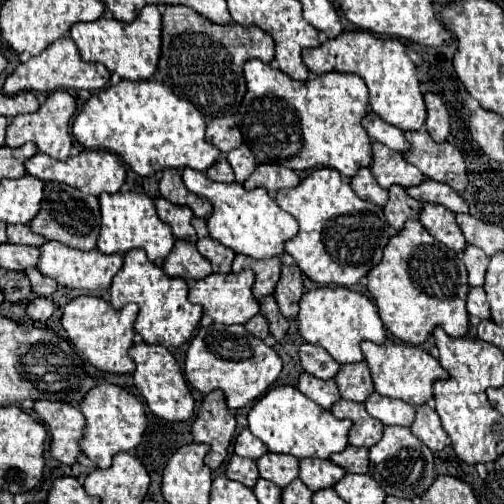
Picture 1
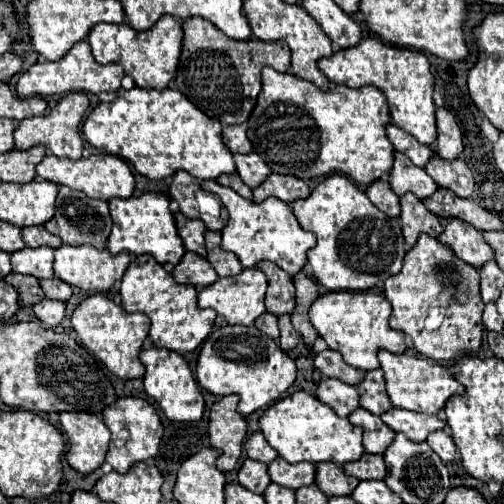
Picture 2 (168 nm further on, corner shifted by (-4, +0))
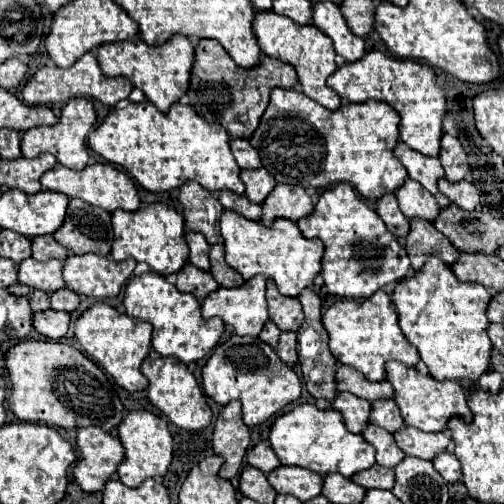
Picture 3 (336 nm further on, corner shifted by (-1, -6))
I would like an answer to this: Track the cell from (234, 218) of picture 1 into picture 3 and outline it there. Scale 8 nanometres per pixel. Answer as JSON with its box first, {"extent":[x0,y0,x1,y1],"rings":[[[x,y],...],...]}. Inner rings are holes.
{"extent":[220,210,324,298],"rings":[[[226,210],[220,220],[220,232],[226,248],[226,264],[240,272],[244,280],[262,274],[276,282],[280,294],[296,298],[320,274],[324,244],[316,238],[314,240],[304,238],[298,226],[290,220],[276,220],[272,228],[266,228],[260,222],[246,220],[244,216]]]}

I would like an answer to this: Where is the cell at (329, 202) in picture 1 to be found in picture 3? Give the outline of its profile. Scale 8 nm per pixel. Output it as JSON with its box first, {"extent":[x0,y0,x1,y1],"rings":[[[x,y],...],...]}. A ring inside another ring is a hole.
{"extent":[296,184,410,300],"rings":[[[338,184],[326,190],[314,212],[296,224],[306,238],[320,238],[324,242],[322,278],[330,294],[364,300],[386,284],[400,282],[410,268],[406,248],[388,232],[382,218],[356,196],[350,184]]]}

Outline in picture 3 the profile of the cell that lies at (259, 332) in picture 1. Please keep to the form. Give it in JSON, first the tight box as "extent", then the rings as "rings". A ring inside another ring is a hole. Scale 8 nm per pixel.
{"extent":[260,320,280,348],"rings":[[[268,320],[264,324],[262,332],[260,332],[260,340],[264,340],[266,344],[270,344],[272,348],[276,348],[278,346],[278,336],[280,336],[280,328],[272,320]]]}

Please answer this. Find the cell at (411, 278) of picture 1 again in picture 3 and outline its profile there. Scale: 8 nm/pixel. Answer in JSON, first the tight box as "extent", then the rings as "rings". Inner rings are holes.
{"extent":[392,256,492,382],"rings":[[[428,256],[428,262],[424,270],[416,272],[412,278],[404,278],[394,294],[392,302],[398,312],[400,328],[404,336],[412,342],[412,346],[418,348],[420,358],[426,362],[430,376],[436,380],[470,380],[478,382],[478,378],[488,370],[490,366],[490,352],[492,352],[492,342],[488,340],[486,328],[488,328],[488,318],[486,318],[486,308],[488,300],[492,300],[492,292],[480,284],[466,284],[460,282],[454,272],[436,256]]]}

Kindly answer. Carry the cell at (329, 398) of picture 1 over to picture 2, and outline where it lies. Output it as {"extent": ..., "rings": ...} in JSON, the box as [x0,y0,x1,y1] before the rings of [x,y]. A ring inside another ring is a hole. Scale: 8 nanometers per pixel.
{"extent":[315,378,359,418],"rings":[[[323,378],[321,384],[317,386],[315,396],[341,418],[347,418],[355,408],[359,408],[357,388],[343,384],[335,378]]]}

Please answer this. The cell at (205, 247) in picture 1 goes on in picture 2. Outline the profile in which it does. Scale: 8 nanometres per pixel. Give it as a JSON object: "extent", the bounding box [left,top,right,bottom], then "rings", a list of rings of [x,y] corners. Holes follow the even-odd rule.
{"extent":[205,230,243,276],"rings":[[[207,230],[205,232],[205,244],[207,244],[207,260],[209,264],[217,270],[219,276],[237,276],[243,266],[235,254],[227,254],[219,244],[221,244],[221,232]]]}

